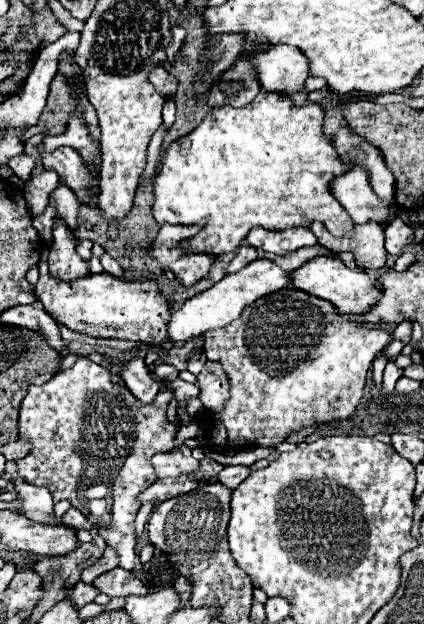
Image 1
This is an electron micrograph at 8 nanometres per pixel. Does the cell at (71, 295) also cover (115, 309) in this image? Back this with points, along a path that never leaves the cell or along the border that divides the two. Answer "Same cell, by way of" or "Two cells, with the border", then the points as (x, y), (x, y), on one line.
Same cell, by way of (96, 301)

